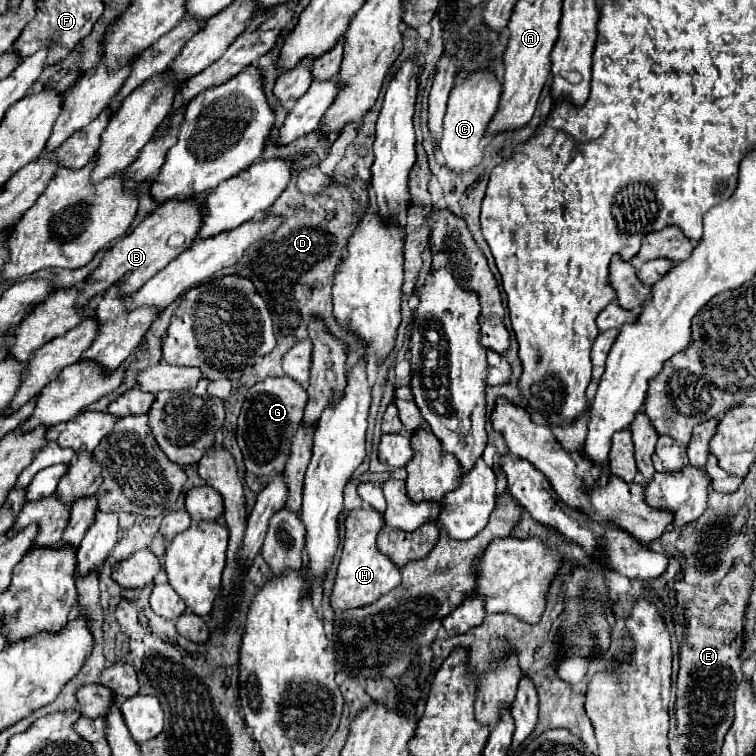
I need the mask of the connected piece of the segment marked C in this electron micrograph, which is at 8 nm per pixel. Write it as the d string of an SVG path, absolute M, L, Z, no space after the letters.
M480 71L474 73L466 79L462 79L450 93L446 115L444 115L444 131L442 131L442 141L440 149L446 159L446 167L454 171L456 175L468 173L470 169L478 167L484 161L484 149L490 137L486 137L488 125L496 115L498 103L500 103L500 93L502 85L498 83L496 75L490 71Z

